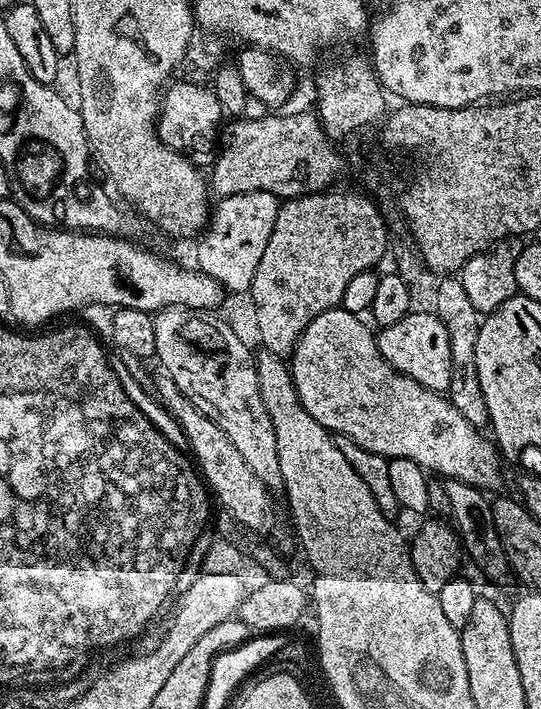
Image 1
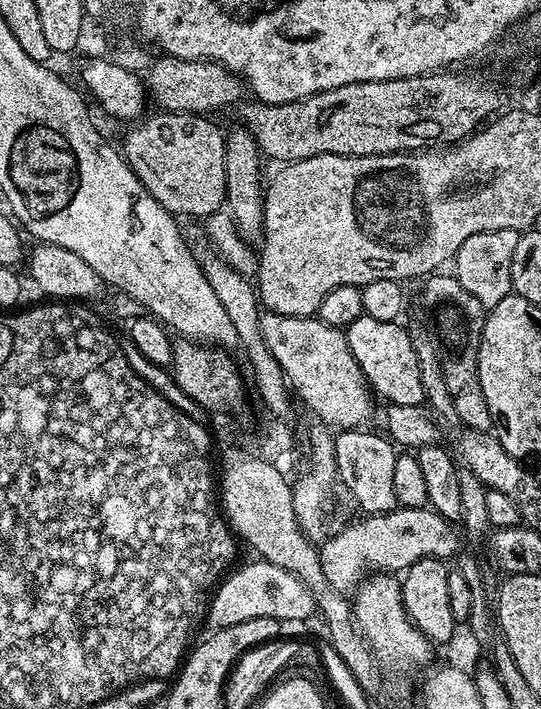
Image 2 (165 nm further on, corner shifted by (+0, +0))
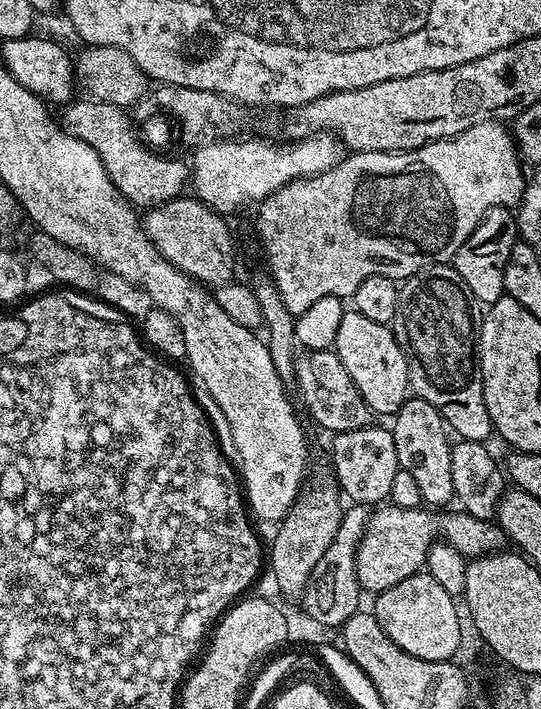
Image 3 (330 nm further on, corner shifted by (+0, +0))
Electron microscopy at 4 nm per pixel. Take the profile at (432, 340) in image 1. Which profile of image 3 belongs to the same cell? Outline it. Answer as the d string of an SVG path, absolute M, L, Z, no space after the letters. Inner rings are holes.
M355 310L344 313L344 320L338 325L338 338L334 350L346 366L346 374L354 378L354 386L362 394L362 398L370 405L377 417L395 417L405 400L409 399L408 367L406 358L396 341L391 327L378 322L370 322L370 318L362 318Z

